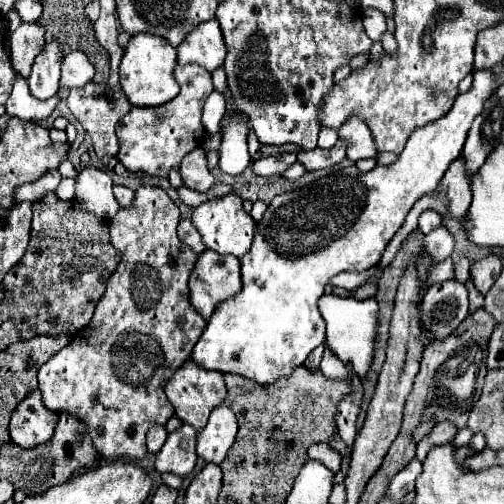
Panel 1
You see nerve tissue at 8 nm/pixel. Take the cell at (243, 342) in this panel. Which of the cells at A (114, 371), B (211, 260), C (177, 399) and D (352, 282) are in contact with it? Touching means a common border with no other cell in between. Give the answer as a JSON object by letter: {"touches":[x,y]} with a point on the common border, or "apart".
{"A":{"touches":[198,339]},"B":{"touches":[234,293]},"C":{"touches":[206,368]},"D":{"touches":[345,271]}}

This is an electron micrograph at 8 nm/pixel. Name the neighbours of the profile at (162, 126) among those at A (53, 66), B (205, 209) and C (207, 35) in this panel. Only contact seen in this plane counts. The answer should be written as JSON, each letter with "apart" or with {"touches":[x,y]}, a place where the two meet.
{"A":"apart","B":"apart","C":{"touches":[196,64]}}

